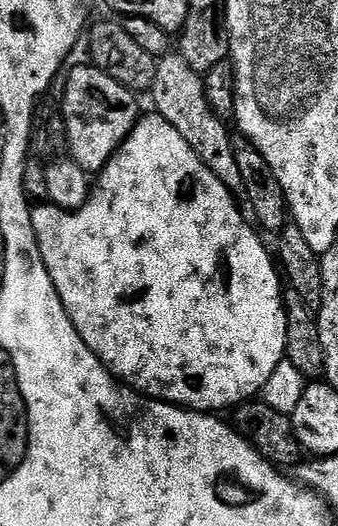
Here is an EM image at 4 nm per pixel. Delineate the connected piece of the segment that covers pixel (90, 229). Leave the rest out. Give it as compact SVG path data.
M156 112L149 113L143 113L139 117L132 132L122 141L122 147L111 156L103 170L97 171L88 200L81 208L61 210L56 205L43 204L31 209L30 219L36 244L72 324L76 332L80 332L80 340L88 344L90 351L106 365L107 370L121 385L129 386L147 398L170 402L188 410L229 411L257 399L268 384L272 372L286 357L286 308L280 270L271 251L269 254L265 244L258 239L259 231L251 225L245 213L242 215L238 211L232 191L198 159L188 140L184 140L184 136L180 136L180 132L176 132L176 128L168 124L168 120L164 120Z

